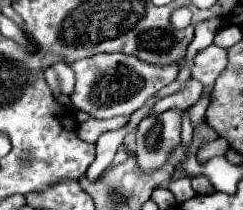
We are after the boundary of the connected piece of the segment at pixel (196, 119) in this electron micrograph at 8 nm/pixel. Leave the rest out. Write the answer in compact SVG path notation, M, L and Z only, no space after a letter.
M205 90L203 96L201 96L201 100L189 110L189 120L191 120L193 126L197 126L197 124L201 124L201 122L205 120L205 110L207 110L207 106L209 106L209 104L207 104L207 98L205 98L207 92L209 92L209 90Z

